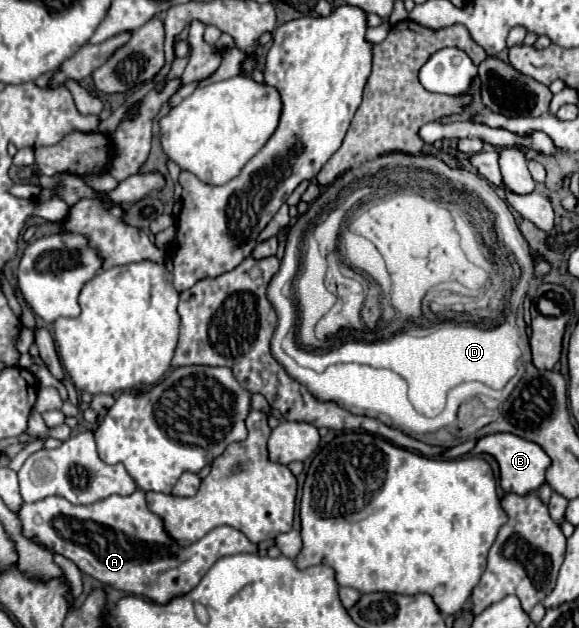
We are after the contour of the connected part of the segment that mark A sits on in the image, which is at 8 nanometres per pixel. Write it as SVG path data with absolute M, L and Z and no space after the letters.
M142 489L126 497L112 495L92 505L72 505L64 497L46 497L36 503L22 503L16 517L28 541L68 557L82 573L104 585L146 595L158 605L166 605L174 597L190 593L220 557L256 553L256 545L228 525L212 529L188 547L178 547L166 535L162 519L148 509Z

